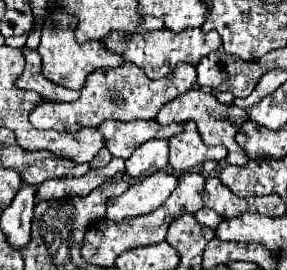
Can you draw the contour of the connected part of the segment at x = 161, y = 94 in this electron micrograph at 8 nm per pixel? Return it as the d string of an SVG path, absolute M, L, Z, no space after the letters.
M125 62L119 68L105 68L93 72L87 78L85 88L81 90L81 98L69 104L55 104L43 102L35 108L29 116L31 124L39 130L57 130L57 132L75 132L85 126L99 126L103 120L151 120L157 116L163 104L171 102L173 98L181 96L183 92L191 90L195 84L195 66L193 64L177 64L173 72L165 78L151 80L143 74L141 68L135 68L131 62Z

